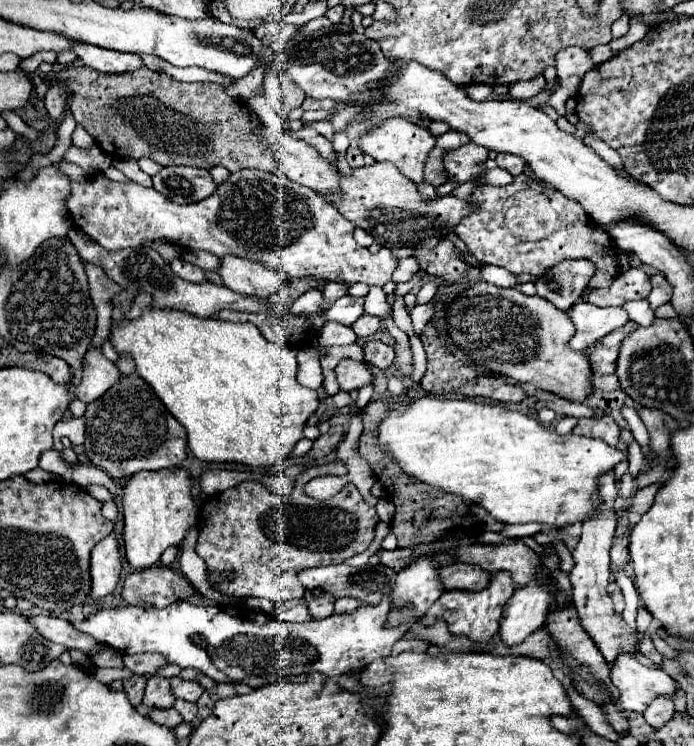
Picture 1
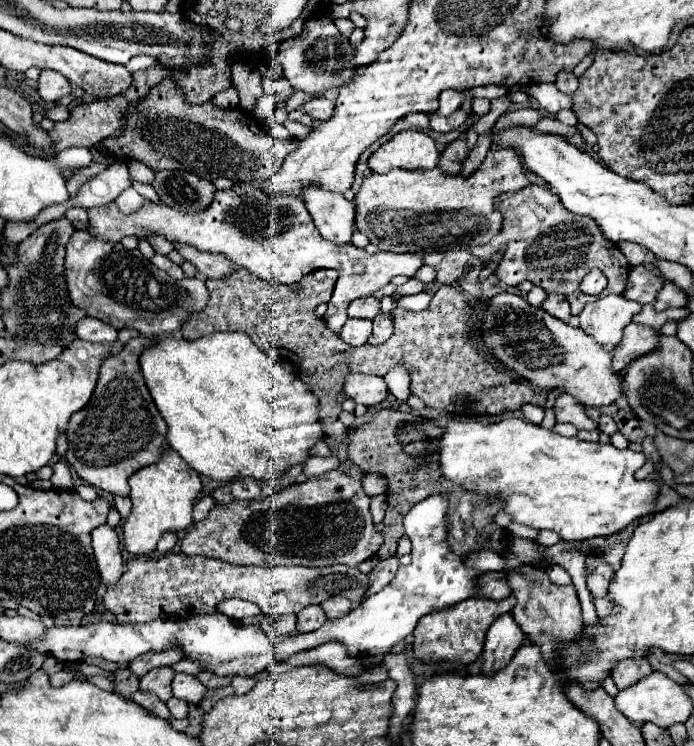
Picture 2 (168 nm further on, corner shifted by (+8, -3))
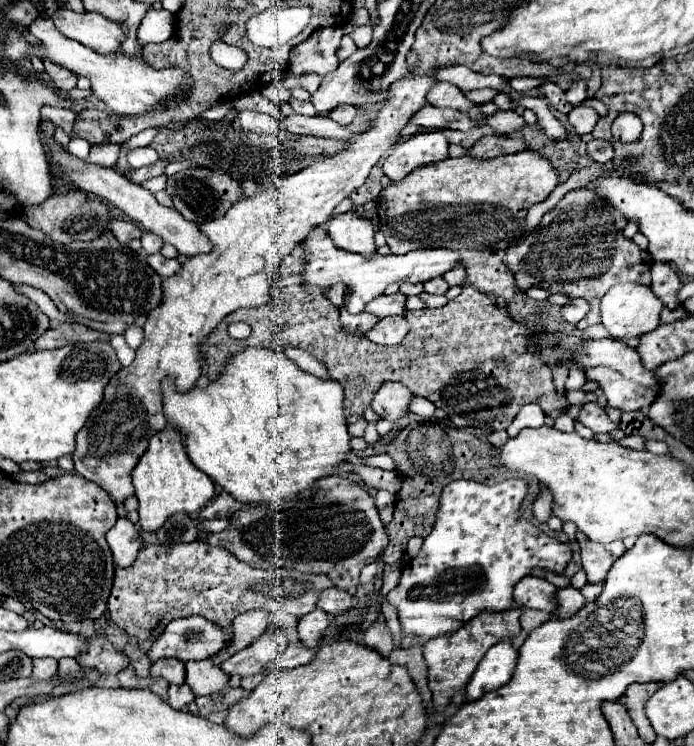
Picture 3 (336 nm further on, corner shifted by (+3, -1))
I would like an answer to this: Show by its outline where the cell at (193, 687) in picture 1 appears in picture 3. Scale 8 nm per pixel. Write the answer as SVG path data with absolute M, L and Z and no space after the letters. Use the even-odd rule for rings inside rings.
M210 659L206 661L188 661L186 663L186 685L194 695L212 695L224 689L228 675L214 665Z

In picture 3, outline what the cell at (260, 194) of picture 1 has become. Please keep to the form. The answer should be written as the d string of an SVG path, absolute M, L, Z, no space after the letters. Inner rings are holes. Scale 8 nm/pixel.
M312 227L312 231L298 245L298 249L302 251L302 259L304 259L304 271L300 273L300 277L308 285L344 283L348 289L348 303L344 303L344 307L352 315L360 313L368 301L382 295L390 283L402 283L402 281L418 283L418 281L440 277L442 273L458 265L458 259L460 259L458 251L450 251L450 249L416 249L404 255L374 253L372 257L364 257L358 253L350 253L350 251L342 251L334 247L332 239L328 239L328 233L322 227Z

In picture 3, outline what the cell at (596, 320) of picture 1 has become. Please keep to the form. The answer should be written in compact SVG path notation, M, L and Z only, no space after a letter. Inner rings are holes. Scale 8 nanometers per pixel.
M620 283L612 287L600 301L600 319L602 325L608 329L612 339L624 341L630 347L636 347L640 335L652 331L656 325L660 325L660 311L664 303L660 299L652 297L650 287L640 283Z

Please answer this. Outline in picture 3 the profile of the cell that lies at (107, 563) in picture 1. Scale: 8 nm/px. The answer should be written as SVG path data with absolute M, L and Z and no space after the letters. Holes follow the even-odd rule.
M120 517L116 525L106 533L106 541L118 567L130 567L142 547L142 537L138 529L126 517Z

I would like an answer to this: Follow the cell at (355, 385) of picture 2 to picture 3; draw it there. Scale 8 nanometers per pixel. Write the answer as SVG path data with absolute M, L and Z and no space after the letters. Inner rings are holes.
M386 381L378 387L370 407L384 419L388 421L398 421L402 415L406 415L408 411L408 403L412 399L412 393L400 385L400 383L394 383L394 381Z

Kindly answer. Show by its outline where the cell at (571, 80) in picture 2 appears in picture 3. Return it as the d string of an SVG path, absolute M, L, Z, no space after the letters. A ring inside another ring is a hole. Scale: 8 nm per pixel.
M582 79L576 81L576 85L570 91L566 91L566 97L572 105L580 105L586 99L586 83Z

